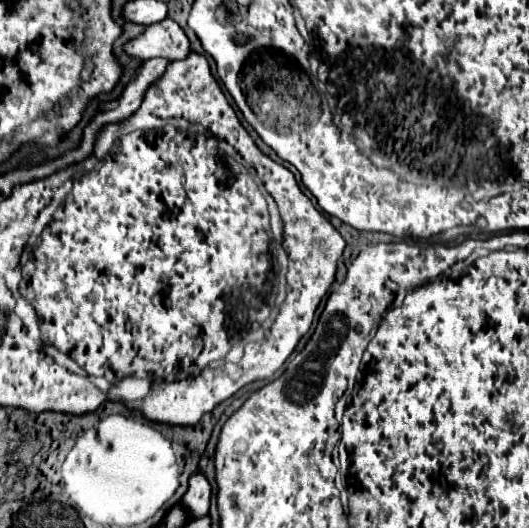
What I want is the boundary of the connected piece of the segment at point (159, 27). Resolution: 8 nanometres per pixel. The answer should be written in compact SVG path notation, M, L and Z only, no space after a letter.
M165 18L147 26L147 30L139 38L127 42L125 52L143 60L159 56L169 60L183 60L183 56L191 52L191 42L175 20Z

